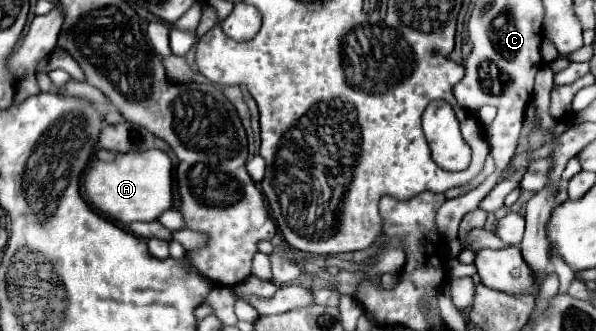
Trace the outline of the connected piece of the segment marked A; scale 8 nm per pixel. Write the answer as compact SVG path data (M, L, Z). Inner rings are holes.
M150 149L120 153L112 163L92 161L84 173L84 191L98 213L112 217L124 225L130 225L132 221L156 221L160 213L172 207L172 159L160 149Z

